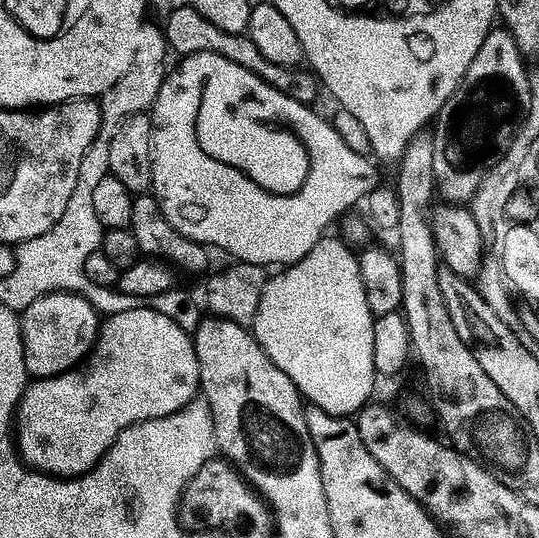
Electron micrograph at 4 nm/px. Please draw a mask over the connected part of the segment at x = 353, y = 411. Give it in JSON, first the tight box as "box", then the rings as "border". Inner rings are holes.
{"box":[251,238,379,419],"border":[[[333,238],[321,239],[303,261],[278,270],[270,278],[263,289],[263,301],[259,301],[259,313],[251,330],[267,357],[291,377],[297,390],[312,406],[344,419],[356,416],[358,411],[369,406],[379,374],[375,365],[375,318],[364,289],[360,258],[349,243]]]}

